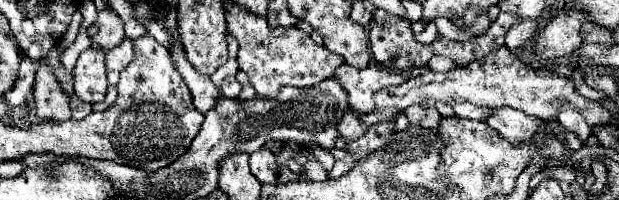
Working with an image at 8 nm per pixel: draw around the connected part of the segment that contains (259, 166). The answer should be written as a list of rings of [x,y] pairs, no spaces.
[[[261,147],[259,153],[251,153],[249,159],[251,173],[261,181],[261,183],[275,183],[277,181],[277,165],[275,157],[267,147]]]

